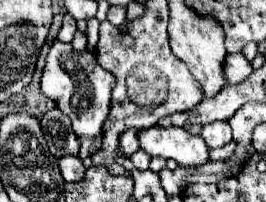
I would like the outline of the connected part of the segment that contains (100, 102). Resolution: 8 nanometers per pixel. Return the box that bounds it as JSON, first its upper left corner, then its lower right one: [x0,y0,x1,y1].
[41,40,115,154]

